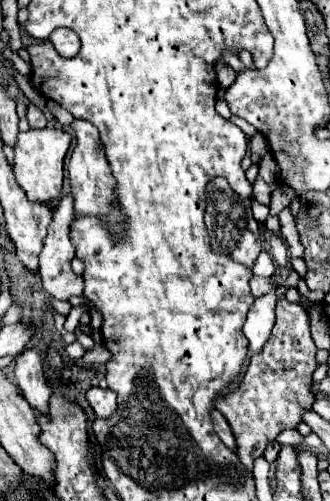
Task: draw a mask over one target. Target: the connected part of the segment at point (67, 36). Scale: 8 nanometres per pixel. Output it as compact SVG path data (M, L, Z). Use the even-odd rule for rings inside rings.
M59 28L55 30L51 36L49 36L49 42L55 46L55 50L69 58L69 56L75 56L77 48L79 48L79 38L73 30L65 30L65 28Z

